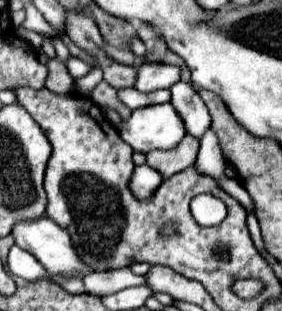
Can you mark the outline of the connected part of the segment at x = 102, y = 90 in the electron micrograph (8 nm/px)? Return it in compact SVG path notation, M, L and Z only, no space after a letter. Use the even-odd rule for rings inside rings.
M101 81L101 83L95 87L95 91L91 93L91 99L93 99L101 109L115 109L115 111L121 115L121 119L129 119L129 115L131 115L131 109L127 109L127 107L119 101L117 91L115 91L109 83L105 83L105 81Z

